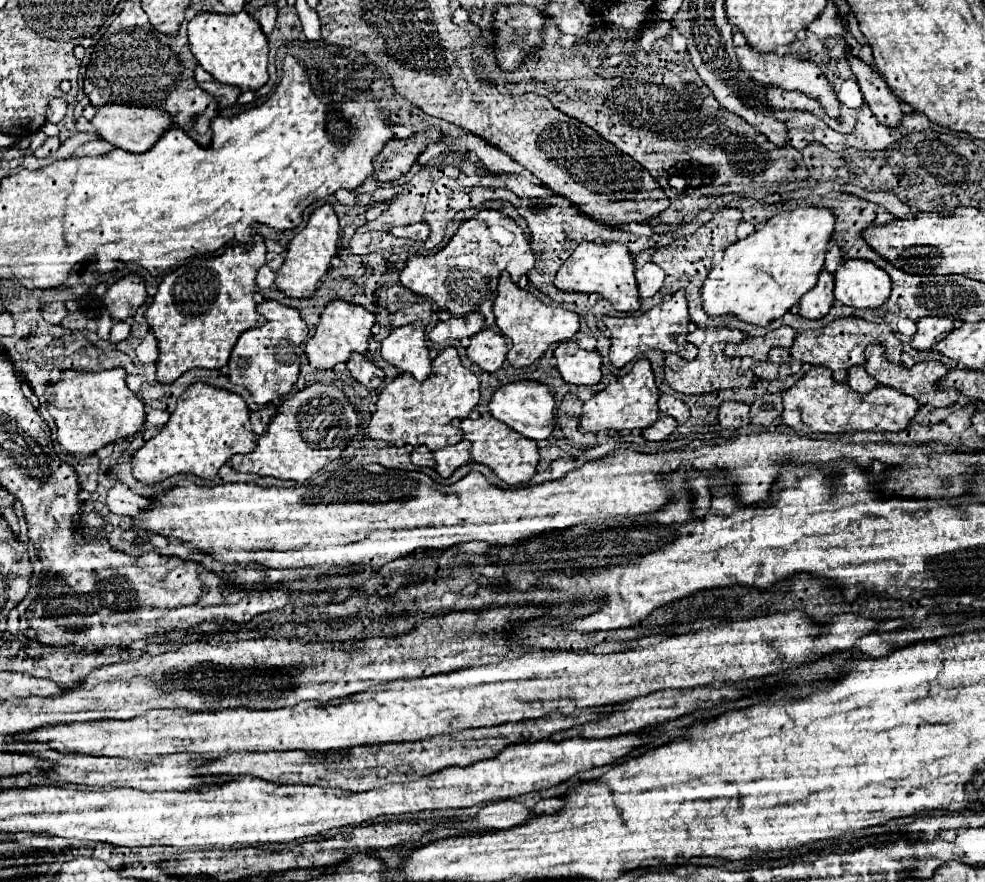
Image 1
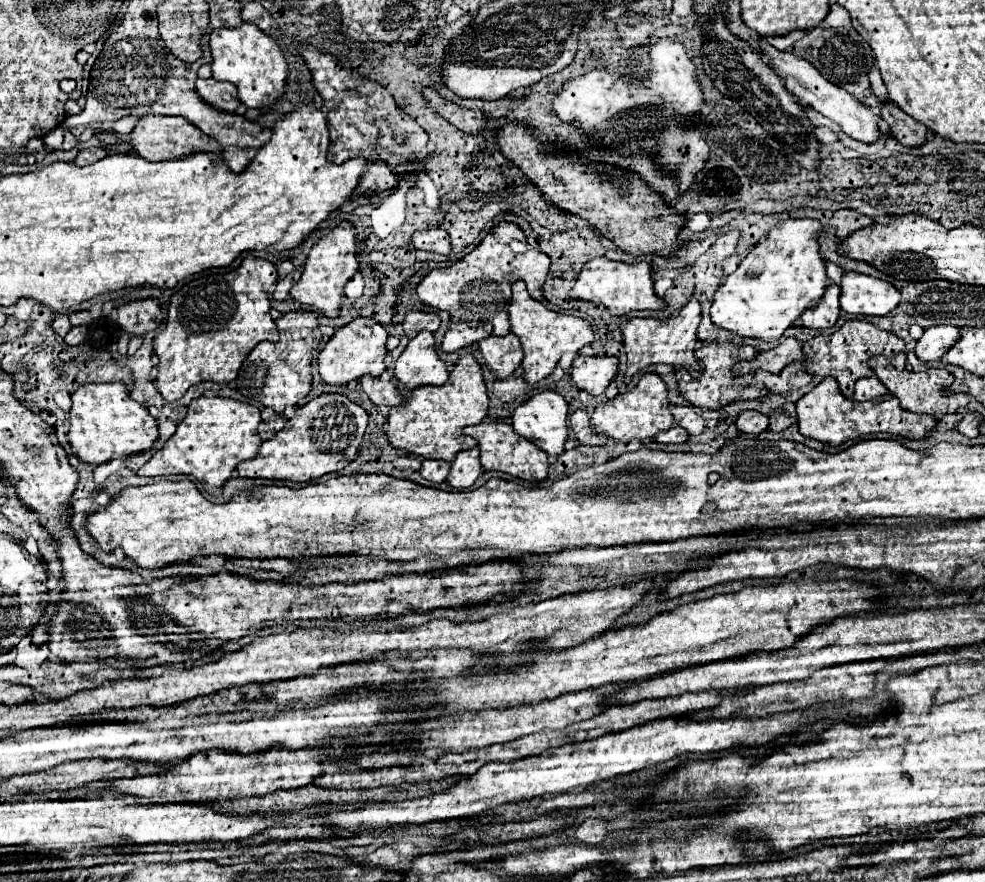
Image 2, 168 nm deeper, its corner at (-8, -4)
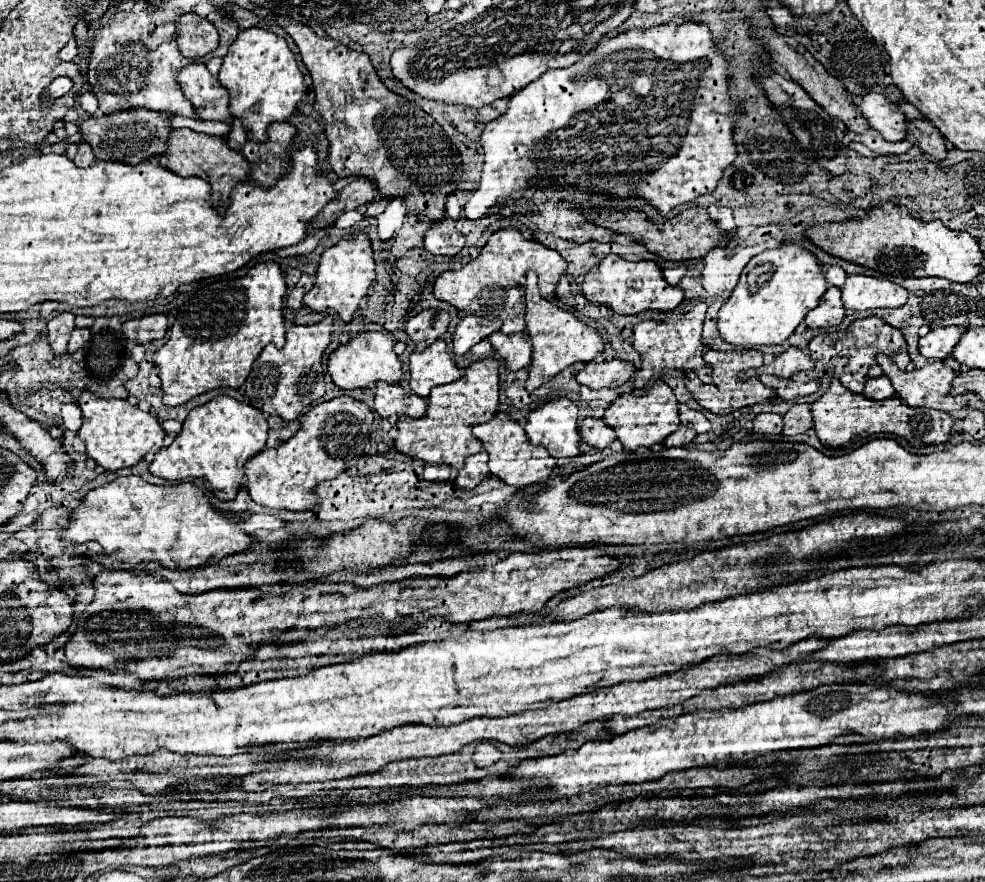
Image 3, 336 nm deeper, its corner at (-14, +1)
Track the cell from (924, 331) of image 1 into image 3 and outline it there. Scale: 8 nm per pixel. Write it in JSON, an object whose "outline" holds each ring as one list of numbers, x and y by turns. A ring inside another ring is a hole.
{"outline":[[942,327,942,329,932,329,926,337,920,339,918,347,920,353,928,359,946,359,950,357,954,345,960,341,960,327]]}

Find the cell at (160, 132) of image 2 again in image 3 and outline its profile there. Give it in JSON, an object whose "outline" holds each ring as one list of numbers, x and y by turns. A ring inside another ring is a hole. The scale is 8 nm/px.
{"outline":[[174,129,168,141,168,151,162,157,160,165,164,165,168,171,180,175,180,177,202,177,212,185,212,205,218,209,226,209,228,195,232,193,232,187,236,183,246,183,250,177,250,163,244,159,242,153,232,151,224,139,216,135,204,135,194,133,192,129]]}

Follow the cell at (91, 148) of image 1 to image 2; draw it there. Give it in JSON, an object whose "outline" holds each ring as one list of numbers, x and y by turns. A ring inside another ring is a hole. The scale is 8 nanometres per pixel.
{"outline":[[88,146,88,148,82,148,74,160,74,164,78,166,88,166,88,164,94,164,96,160,104,158,106,156,106,150,104,148,96,148,96,146]]}

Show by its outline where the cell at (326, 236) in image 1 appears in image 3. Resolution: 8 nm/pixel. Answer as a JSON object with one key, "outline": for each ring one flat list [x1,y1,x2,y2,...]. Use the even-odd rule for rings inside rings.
{"outline":[[356,231,356,233,340,239,338,245,324,251,320,265,318,265,314,287,312,287,312,291,306,293,304,305,316,313,328,313,328,311,338,313,338,317,344,323,348,323,348,321,352,321,354,313,358,311,360,301,366,297,366,291,374,283,374,279,376,279,376,263,372,257,370,239,366,233]]}

